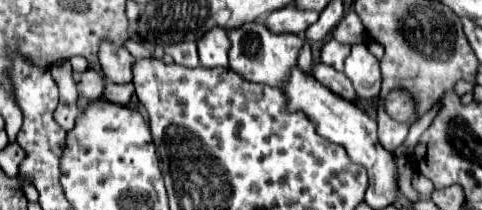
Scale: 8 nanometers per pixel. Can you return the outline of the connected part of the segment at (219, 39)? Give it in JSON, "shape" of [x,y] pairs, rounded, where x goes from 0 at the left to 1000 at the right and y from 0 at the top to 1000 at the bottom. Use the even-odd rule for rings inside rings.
{"shape":[[[438,133],[438,152],[425,152],[413,190],[409,190],[409,229],[413,229],[413,276],[417,305],[429,324],[471,324],[471,238],[475,238],[475,190],[463,133]]]}

